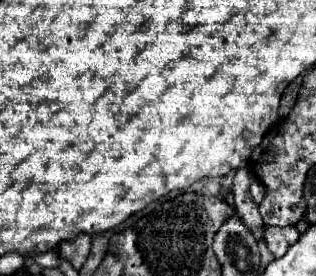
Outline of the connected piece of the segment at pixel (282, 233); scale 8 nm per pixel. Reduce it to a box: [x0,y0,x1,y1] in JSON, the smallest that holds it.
[263,226,300,256]

